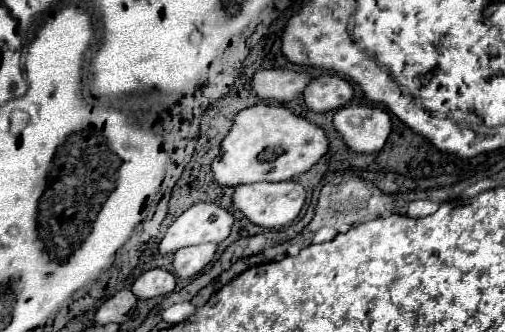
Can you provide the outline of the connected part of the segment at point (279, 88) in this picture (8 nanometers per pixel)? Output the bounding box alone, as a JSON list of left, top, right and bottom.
[251,69,311,103]

